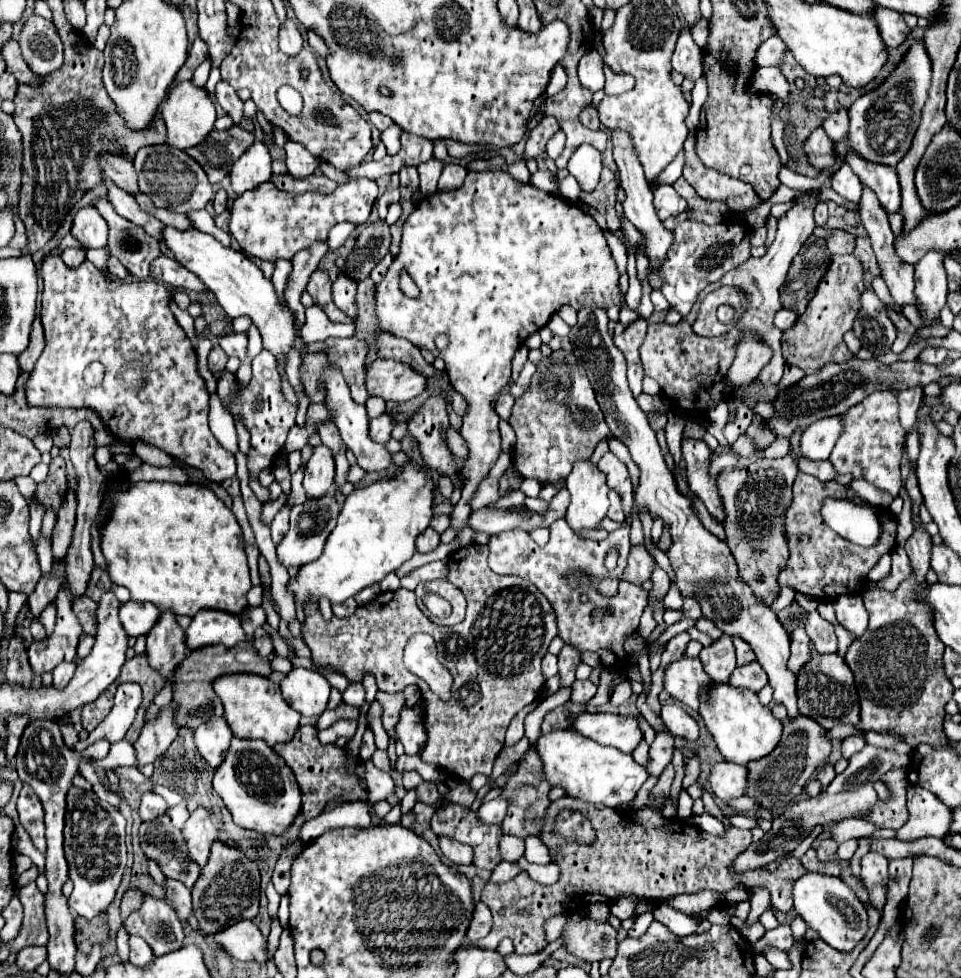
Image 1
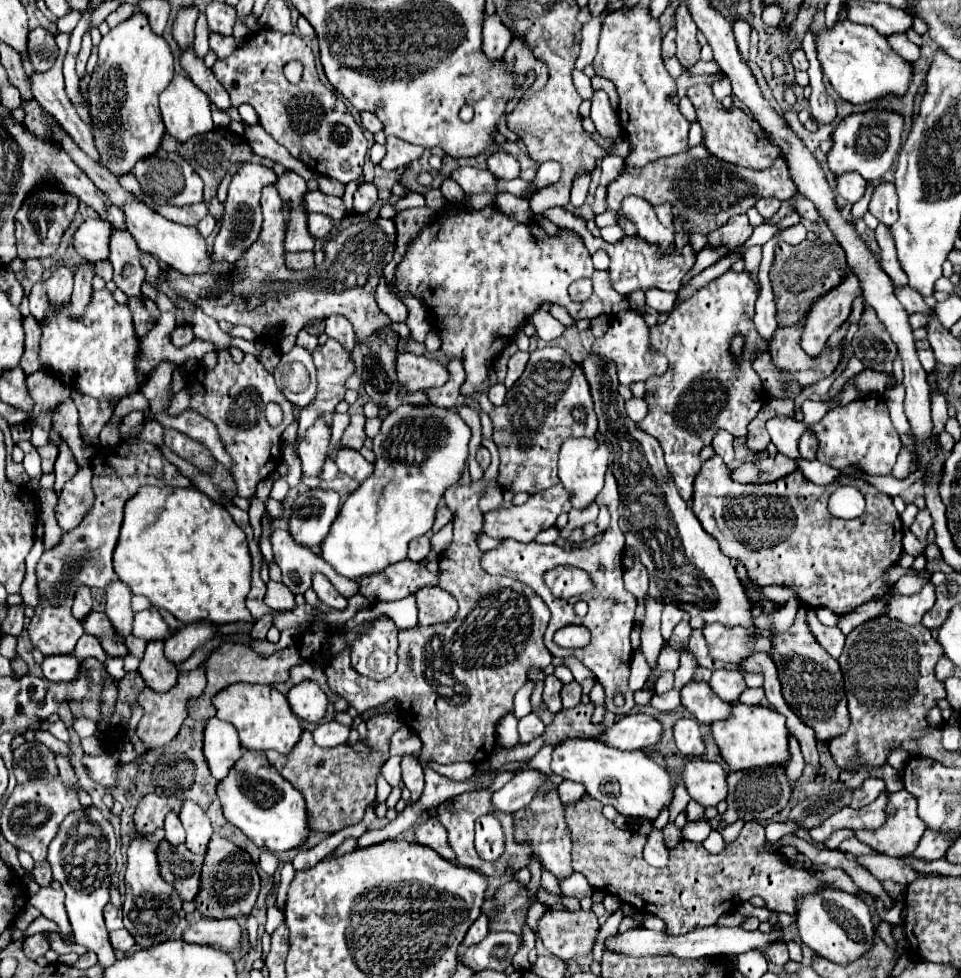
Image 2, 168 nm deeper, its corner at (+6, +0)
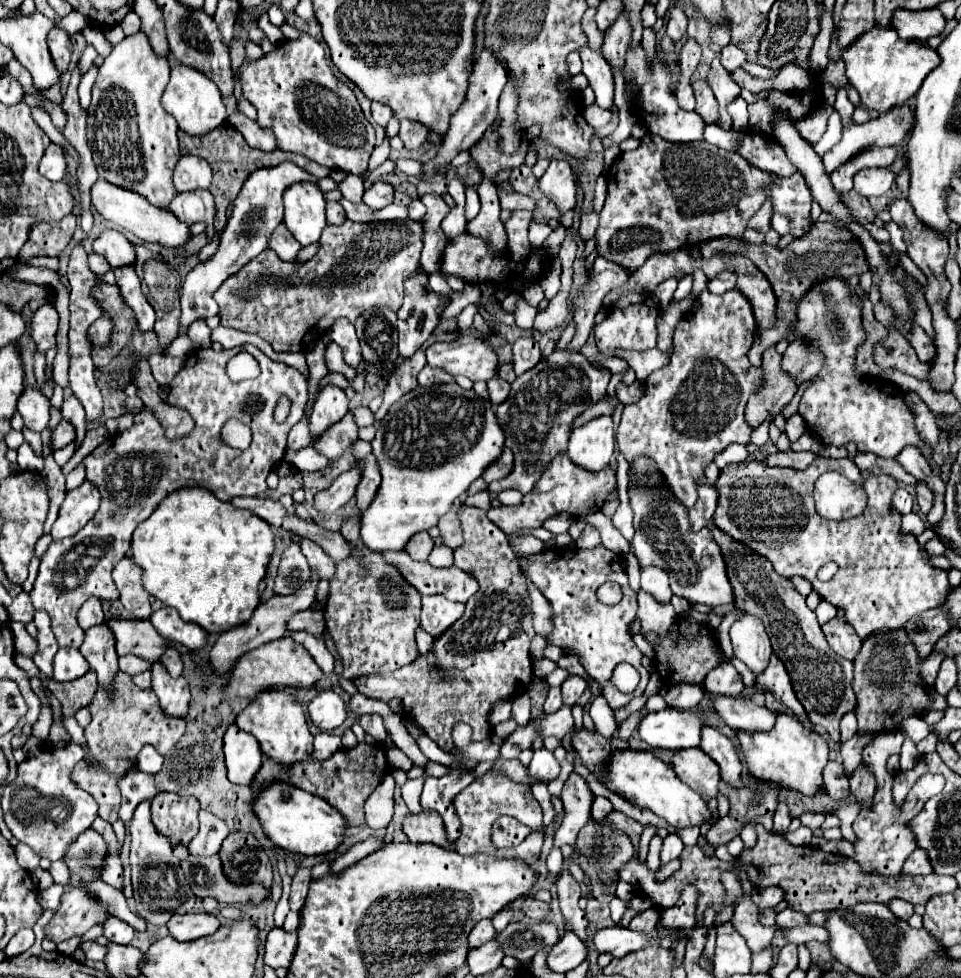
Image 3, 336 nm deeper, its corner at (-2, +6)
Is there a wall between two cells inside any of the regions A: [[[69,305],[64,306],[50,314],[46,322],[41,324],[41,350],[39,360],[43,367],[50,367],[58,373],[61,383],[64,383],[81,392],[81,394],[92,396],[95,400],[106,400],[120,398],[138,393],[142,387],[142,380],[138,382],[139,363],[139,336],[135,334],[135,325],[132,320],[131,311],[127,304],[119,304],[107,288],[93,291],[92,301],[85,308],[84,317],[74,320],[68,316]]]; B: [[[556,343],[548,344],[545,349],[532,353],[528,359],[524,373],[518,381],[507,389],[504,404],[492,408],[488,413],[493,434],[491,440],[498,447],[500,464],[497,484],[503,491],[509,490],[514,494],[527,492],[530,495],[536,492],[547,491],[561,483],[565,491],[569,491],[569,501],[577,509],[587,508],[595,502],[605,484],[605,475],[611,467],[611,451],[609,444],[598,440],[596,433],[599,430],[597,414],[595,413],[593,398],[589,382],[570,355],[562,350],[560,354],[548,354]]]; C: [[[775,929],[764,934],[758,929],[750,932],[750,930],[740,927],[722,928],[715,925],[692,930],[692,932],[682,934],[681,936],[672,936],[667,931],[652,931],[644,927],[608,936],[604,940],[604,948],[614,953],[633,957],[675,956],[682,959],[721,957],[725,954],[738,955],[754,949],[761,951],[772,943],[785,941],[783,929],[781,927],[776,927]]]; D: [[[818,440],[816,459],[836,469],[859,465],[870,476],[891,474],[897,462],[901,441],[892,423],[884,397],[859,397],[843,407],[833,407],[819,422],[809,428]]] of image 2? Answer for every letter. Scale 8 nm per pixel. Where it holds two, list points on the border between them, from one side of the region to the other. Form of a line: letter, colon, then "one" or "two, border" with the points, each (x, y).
A: one
B: two, border (594, 437), (572, 436), (568, 437), (560, 445), (556, 463), (557, 476), (560, 482)
C: one
D: one

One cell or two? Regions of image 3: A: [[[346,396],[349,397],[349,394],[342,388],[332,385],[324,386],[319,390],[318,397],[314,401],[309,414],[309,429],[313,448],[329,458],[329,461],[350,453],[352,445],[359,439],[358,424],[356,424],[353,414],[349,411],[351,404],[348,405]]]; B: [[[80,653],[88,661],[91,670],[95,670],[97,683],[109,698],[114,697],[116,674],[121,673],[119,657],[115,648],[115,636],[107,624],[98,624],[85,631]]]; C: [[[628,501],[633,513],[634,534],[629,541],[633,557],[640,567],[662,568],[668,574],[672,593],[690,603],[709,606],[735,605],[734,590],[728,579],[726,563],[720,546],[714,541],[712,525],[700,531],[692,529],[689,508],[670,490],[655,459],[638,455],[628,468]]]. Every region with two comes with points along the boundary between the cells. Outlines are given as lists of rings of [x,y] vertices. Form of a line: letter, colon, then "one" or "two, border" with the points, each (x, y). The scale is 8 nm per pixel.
A: two, border (348, 410), (331, 426), (313, 443)
B: one
C: one

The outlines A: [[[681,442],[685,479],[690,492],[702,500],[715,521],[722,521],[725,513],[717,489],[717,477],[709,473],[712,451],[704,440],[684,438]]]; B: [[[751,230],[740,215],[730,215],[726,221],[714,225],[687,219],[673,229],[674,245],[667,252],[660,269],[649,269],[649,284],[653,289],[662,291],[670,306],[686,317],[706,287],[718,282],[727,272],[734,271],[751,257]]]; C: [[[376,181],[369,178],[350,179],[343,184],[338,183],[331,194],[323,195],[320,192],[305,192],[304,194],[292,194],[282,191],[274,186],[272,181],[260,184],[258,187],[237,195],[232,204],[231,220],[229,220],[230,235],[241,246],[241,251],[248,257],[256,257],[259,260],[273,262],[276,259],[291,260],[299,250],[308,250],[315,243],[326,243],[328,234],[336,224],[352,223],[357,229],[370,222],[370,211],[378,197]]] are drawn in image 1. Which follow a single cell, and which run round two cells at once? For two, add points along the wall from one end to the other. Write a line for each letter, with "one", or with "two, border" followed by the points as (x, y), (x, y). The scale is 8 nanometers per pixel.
A: one
B: one
C: one

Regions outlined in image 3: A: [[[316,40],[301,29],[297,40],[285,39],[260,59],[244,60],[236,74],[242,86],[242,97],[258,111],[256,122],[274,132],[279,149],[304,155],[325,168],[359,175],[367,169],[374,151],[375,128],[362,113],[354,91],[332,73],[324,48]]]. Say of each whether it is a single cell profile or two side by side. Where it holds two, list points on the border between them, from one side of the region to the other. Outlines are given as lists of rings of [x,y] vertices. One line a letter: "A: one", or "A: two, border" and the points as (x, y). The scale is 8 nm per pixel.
A: one

